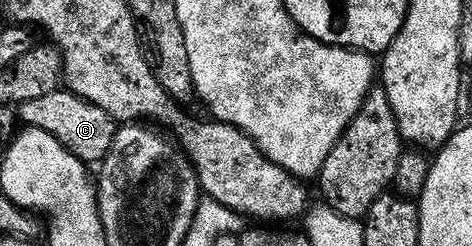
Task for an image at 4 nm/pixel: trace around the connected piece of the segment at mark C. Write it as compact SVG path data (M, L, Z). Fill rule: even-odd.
M65 87L52 90L48 95L40 95L37 99L28 99L16 107L16 117L22 120L23 126L48 131L68 152L76 155L83 163L101 162L114 138L116 122L103 109L96 107L91 101L85 101Z

